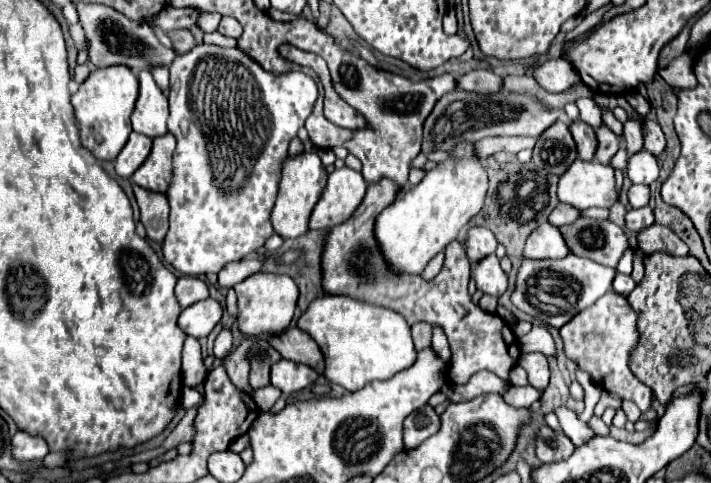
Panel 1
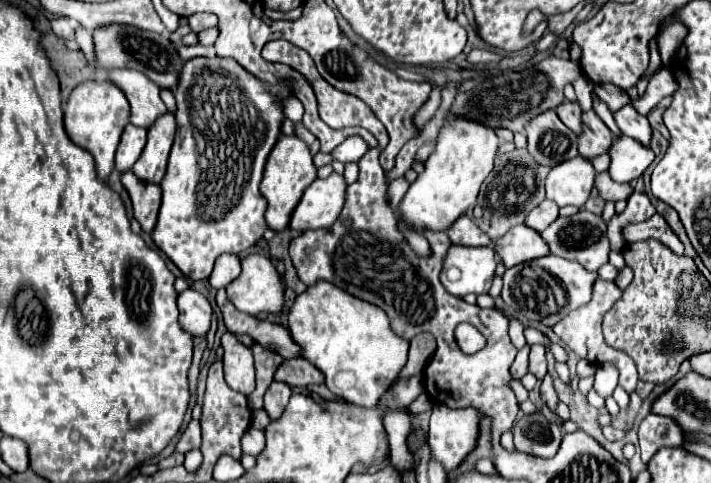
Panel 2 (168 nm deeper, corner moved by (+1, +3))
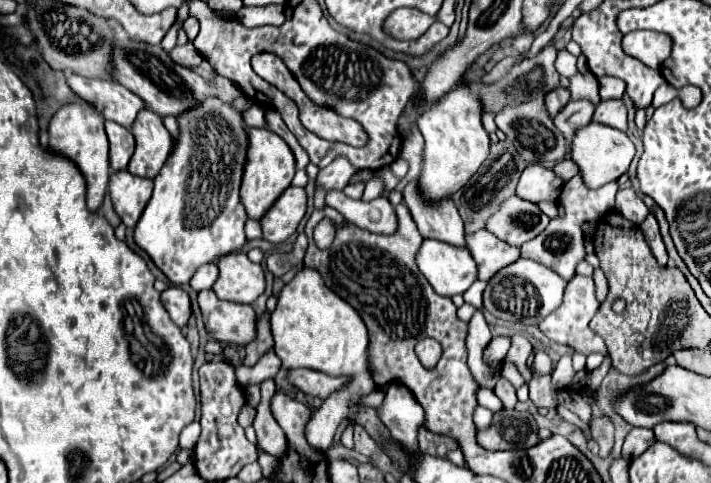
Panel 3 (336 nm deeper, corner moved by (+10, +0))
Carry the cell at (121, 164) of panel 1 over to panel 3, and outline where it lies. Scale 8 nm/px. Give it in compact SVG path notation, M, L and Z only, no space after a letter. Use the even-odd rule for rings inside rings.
M106 122L104 126L110 140L110 166L112 170L124 170L134 154L134 136L128 128L116 122Z

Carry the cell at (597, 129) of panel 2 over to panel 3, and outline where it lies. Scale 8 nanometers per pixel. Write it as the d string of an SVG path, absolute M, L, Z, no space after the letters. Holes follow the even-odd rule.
M570 100L570 104L554 118L556 128L568 140L566 158L570 158L570 136L574 136L578 128L586 126L592 120L592 112L594 112L594 106L588 100Z

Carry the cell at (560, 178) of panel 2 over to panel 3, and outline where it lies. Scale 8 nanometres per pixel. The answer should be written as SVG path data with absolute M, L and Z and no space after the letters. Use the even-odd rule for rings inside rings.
M530 164L518 182L518 196L522 200L540 204L540 202L560 202L562 188L566 180L562 180L554 170L544 168L542 164Z

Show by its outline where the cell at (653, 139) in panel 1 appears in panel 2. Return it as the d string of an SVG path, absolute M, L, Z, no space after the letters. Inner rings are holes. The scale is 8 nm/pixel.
M625 105L623 109L615 111L613 117L615 117L615 123L617 123L617 127L621 129L623 135L635 137L639 143L643 143L645 147L649 147L649 141L651 141L651 125L649 125L647 117L639 115L633 109L633 105Z

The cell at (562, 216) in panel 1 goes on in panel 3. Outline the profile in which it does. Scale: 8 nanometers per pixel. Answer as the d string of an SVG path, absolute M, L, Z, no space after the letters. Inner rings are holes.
M512 196L502 202L494 216L490 216L486 228L500 240L512 246L522 246L524 242L538 236L548 226L548 222L550 218L534 202Z

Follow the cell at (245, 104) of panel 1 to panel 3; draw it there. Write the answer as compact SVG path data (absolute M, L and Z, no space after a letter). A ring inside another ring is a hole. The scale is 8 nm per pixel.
M218 96L202 100L198 108L186 112L186 116L180 116L178 126L180 136L174 144L170 158L162 166L160 174L154 178L154 192L142 212L140 222L134 228L134 240L142 250L148 252L148 256L168 276L172 284L182 286L188 284L190 276L194 276L194 272L202 264L216 262L220 256L238 252L246 244L244 224L248 216L242 208L240 186L250 138L242 112L236 110L232 102L222 102Z

